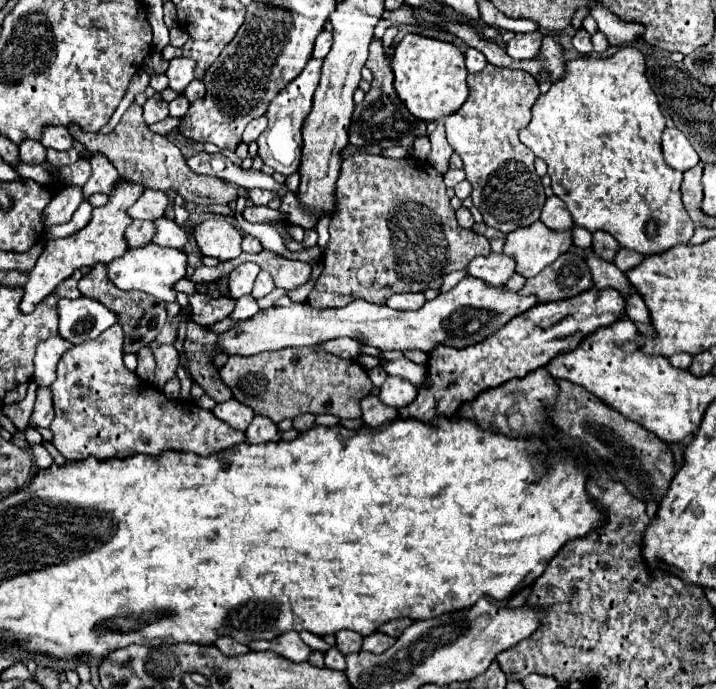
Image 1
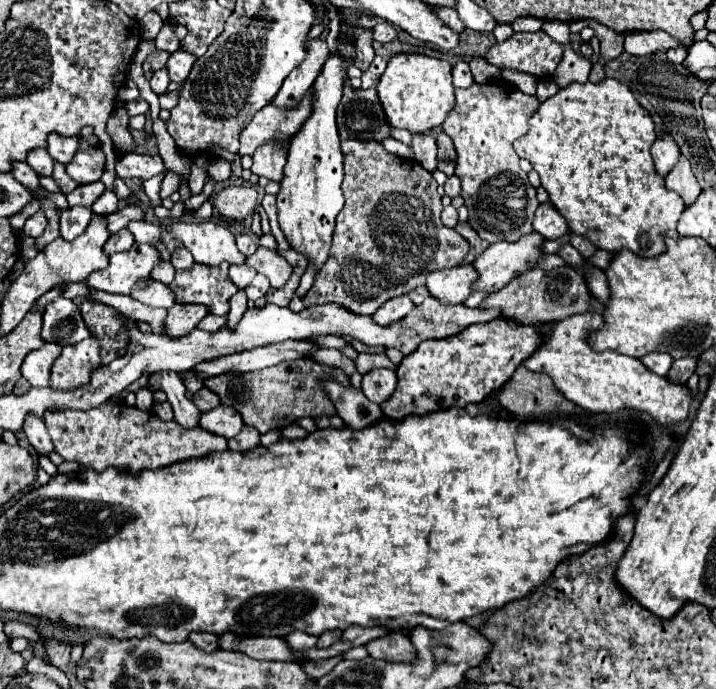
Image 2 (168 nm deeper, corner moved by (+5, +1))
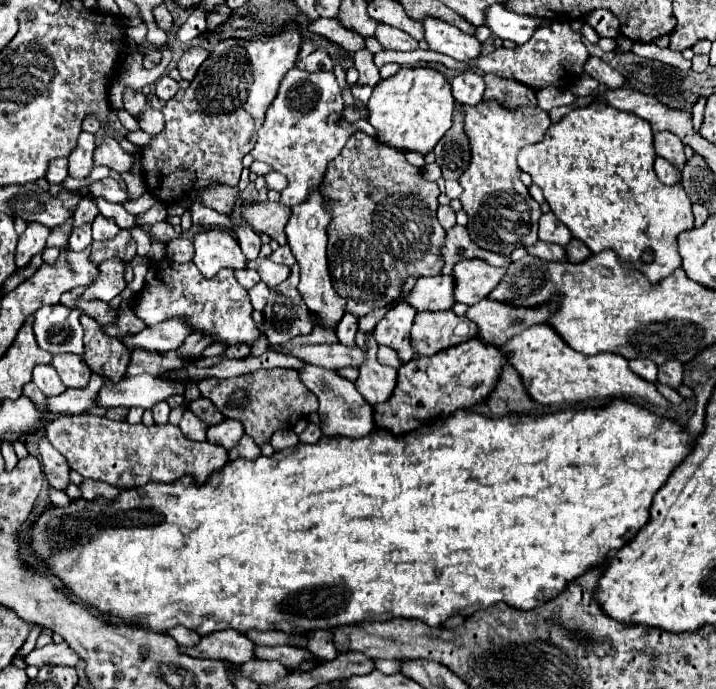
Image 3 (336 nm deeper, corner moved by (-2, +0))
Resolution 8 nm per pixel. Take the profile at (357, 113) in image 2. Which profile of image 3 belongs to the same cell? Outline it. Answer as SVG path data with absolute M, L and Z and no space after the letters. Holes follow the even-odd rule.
M343 90L343 100L345 100L345 112L343 112L345 120L355 122L359 118L367 118L367 108L351 96L351 90Z

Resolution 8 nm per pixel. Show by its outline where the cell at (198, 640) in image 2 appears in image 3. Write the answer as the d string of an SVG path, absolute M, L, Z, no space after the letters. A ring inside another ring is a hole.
M179 626L179 628L171 628L171 630L167 630L165 634L169 634L179 646L191 646L191 644L197 644L199 638L201 638L197 632L187 630L187 628L183 628L183 626Z

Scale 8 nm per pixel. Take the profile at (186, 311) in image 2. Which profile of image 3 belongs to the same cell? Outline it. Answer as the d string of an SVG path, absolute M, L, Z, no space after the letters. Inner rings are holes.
M165 320L163 324L145 328L137 336L125 336L121 338L121 342L129 348L129 352L147 350L167 354L171 350L177 350L185 338L187 338L187 324L183 324L183 320Z

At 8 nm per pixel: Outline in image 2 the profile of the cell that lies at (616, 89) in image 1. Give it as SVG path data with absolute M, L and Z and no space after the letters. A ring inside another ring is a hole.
M618 79L600 83L570 83L554 97L540 103L530 117L530 129L514 143L516 153L528 159L540 173L542 187L548 191L550 203L568 219L572 233L598 243L598 249L622 251L630 249L636 255L652 257L664 253L662 235L680 237L676 223L684 211L684 201L674 191L668 191L664 177L656 173L650 147L656 139L656 129L650 113L636 101L632 89Z

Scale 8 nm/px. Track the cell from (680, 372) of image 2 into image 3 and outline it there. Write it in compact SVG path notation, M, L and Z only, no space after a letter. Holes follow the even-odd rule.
M669 360L669 362L659 366L659 378L657 380L661 384L677 388L677 386L681 386L681 378L683 378L683 364L681 362Z

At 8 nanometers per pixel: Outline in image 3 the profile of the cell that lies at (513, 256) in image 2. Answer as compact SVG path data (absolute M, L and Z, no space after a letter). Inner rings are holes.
M463 260L453 266L455 280L455 302L463 302L467 306L477 304L499 284L505 268L493 268L483 260Z

